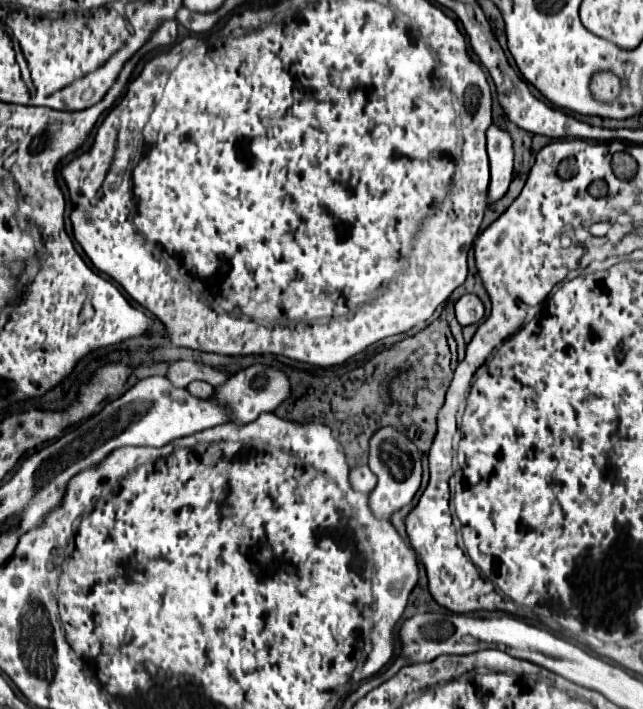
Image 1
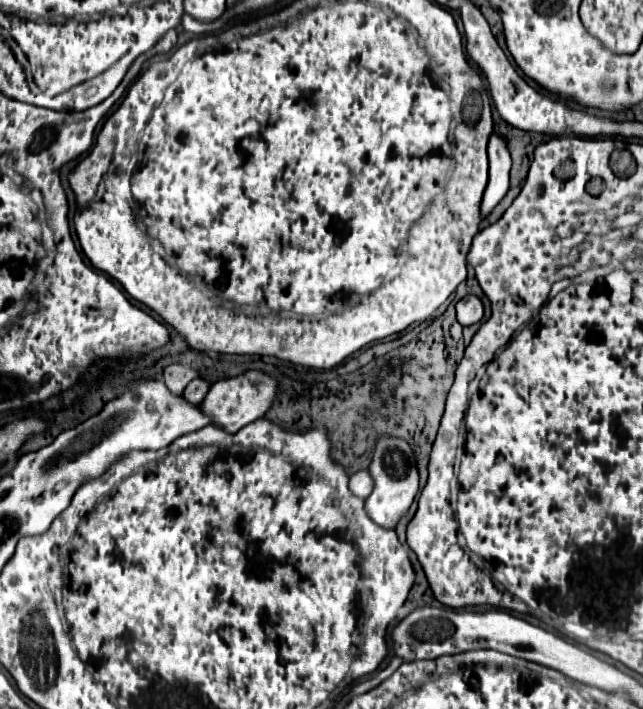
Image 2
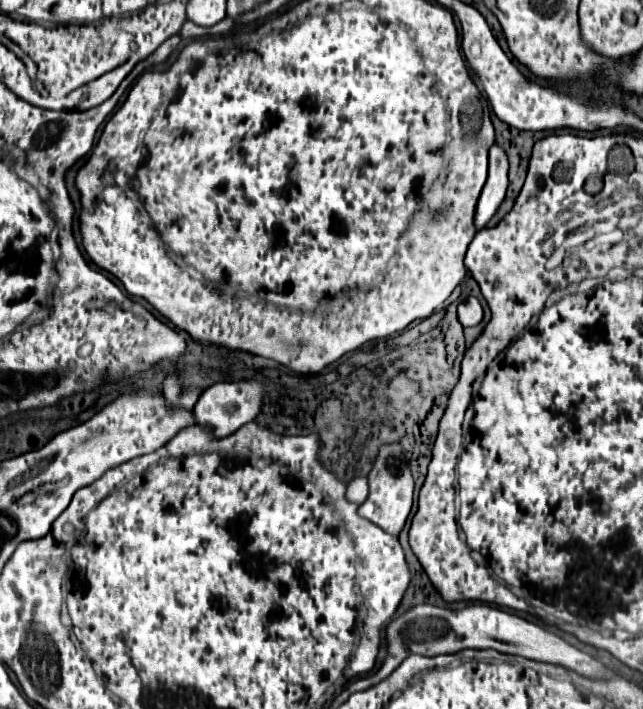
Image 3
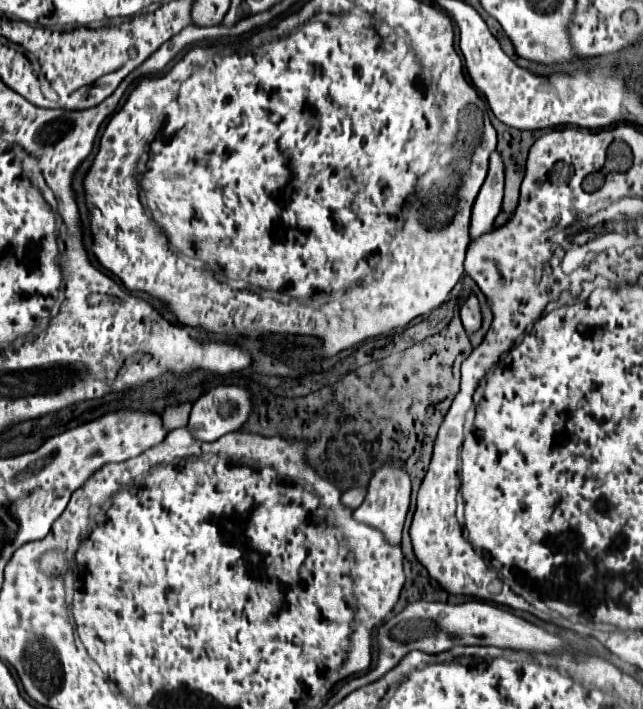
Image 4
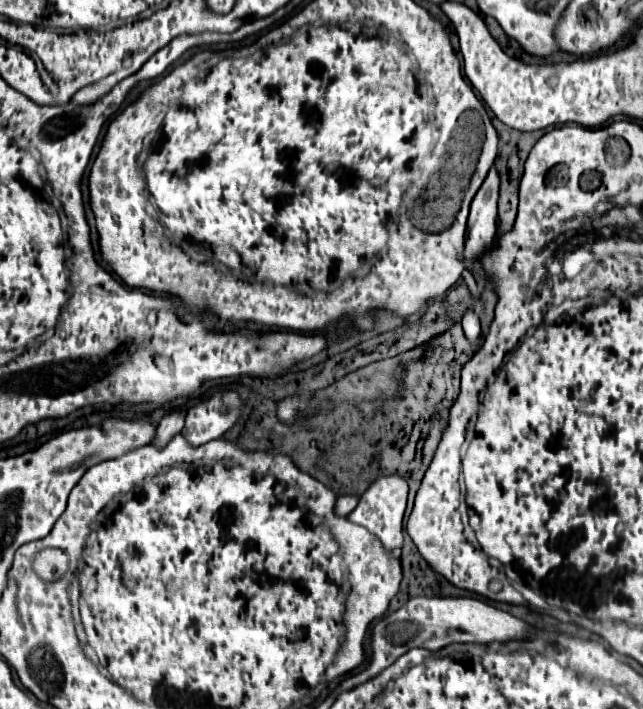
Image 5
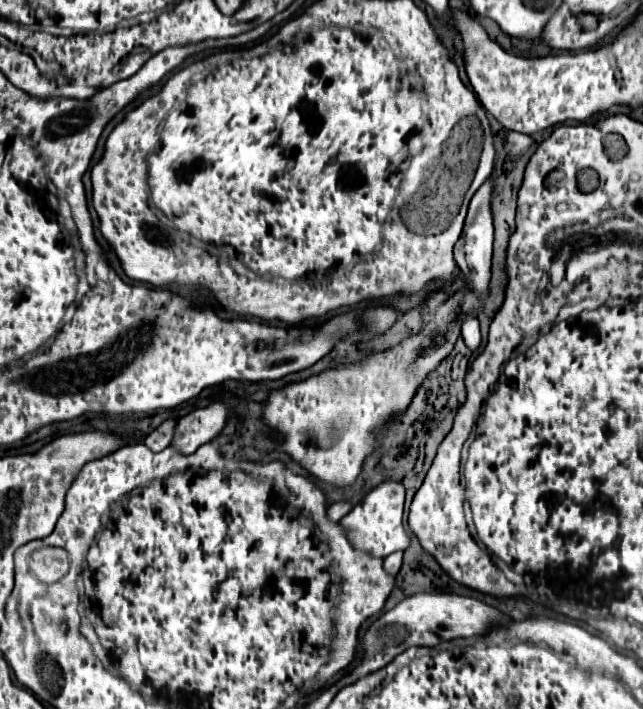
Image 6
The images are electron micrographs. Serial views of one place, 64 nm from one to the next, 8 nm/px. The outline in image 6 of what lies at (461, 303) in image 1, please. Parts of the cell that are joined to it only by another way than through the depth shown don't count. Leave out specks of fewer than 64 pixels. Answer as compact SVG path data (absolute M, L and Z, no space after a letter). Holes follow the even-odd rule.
M470 318L462 324L462 338L466 342L466 346L474 352L478 350L478 346L482 344L482 336L480 336L480 328L478 328L478 320Z

